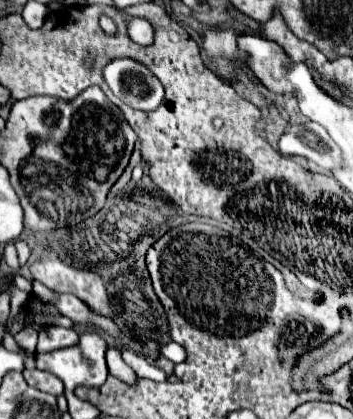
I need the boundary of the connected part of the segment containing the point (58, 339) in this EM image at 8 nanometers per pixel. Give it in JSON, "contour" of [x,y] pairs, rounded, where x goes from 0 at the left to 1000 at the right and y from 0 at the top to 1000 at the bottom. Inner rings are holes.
{"contour":[[[133,780],[110,790],[110,819],[105,819],[105,842],[127,838],[156,838],[173,828],[201,828],[218,819],[224,800],[212,785],[184,785],[184,780]]]}

